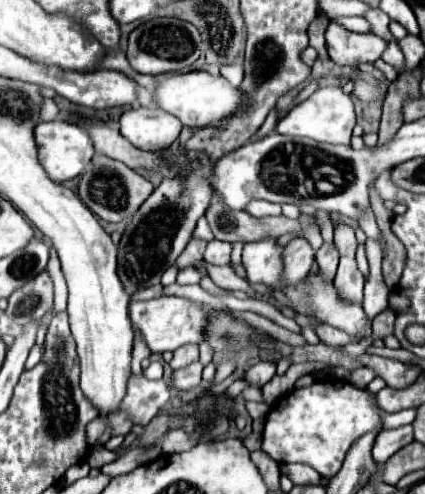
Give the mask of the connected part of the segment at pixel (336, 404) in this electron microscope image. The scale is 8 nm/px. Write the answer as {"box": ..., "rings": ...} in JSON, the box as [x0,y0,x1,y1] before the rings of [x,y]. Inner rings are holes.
{"box":[262,380,380,478],"rings":[[[318,380],[310,386],[296,388],[270,409],[262,434],[262,450],[278,464],[302,462],[326,478],[334,478],[338,474],[346,458],[346,450],[358,434],[366,434],[366,430],[380,426],[378,410],[370,402],[368,394],[346,380]]]}

